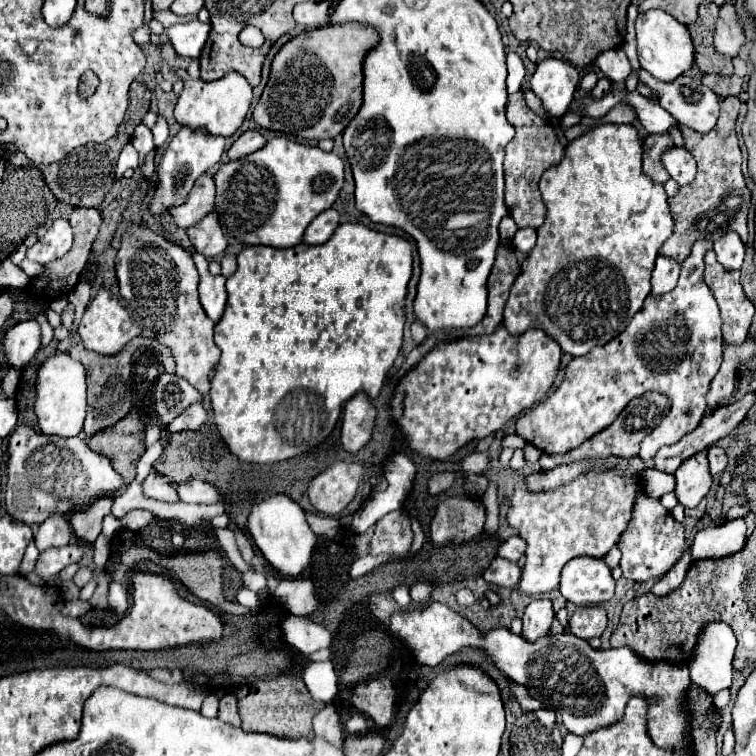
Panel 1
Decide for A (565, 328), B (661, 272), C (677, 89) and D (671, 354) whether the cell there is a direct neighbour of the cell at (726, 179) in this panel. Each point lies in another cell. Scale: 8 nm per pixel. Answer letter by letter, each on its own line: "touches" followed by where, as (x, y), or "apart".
A: touches (672, 227)
B: touches (670, 258)
C: touches (709, 130)
D: touches (692, 246)

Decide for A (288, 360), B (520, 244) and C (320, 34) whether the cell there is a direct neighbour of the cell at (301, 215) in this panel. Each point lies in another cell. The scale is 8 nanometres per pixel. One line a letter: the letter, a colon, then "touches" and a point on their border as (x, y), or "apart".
A: touches (273, 246)
B: apart
C: touches (296, 139)

